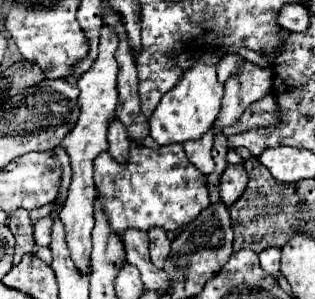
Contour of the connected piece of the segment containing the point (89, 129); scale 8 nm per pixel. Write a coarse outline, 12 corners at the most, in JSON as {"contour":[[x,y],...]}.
{"contour":[[100,29],[78,79],[80,117],[64,137],[72,185],[60,221],[72,261],[90,259],[94,159],[118,103],[116,31]]}

